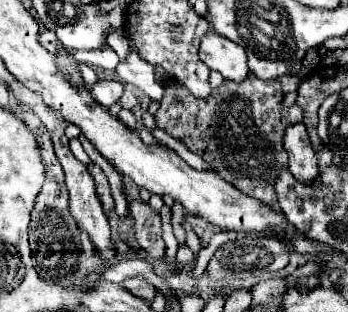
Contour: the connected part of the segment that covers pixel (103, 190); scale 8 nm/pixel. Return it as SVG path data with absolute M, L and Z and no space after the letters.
M90 164L88 169L90 169L90 173L92 173L94 181L96 181L96 193L97 195L100 195L102 207L104 207L104 209L106 209L106 213L108 213L110 209L114 209L114 201L112 201L112 195L110 195L108 180L103 171L96 164Z

